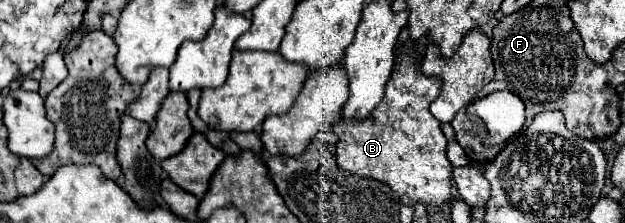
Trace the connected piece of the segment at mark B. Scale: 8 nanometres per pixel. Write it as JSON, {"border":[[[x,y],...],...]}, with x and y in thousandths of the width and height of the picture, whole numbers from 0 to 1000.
{"border":[[[650,175],[634,211],[634,291],[618,372],[614,444],[586,534],[541,543],[531,587],[541,605],[538,713],[547,767],[614,812],[630,848],[643,910],[707,928],[720,901],[723,731],[714,704],[714,614],[688,507],[688,462],[704,426],[704,354],[682,345],[672,309],[675,202]]]}

